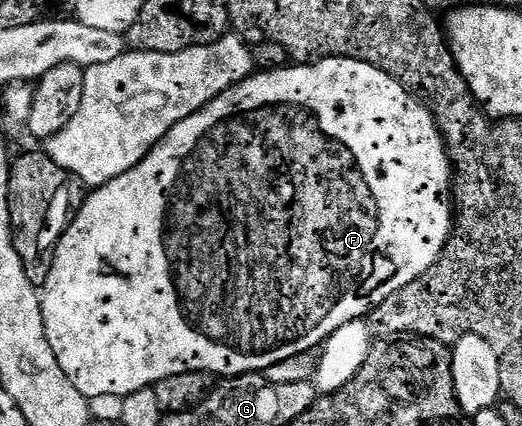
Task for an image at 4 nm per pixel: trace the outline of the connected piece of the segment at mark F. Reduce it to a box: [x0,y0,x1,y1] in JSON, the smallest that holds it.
[40,57,453,399]

